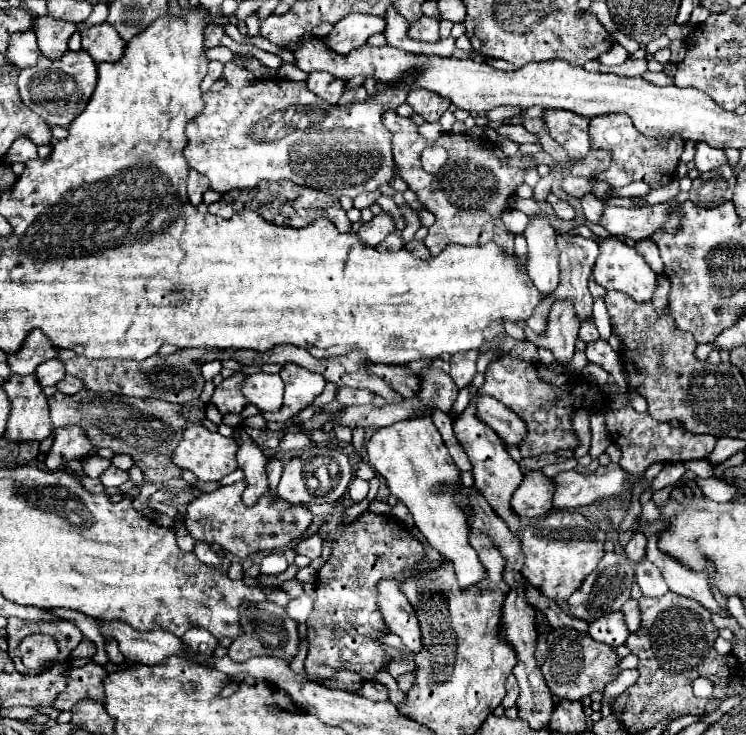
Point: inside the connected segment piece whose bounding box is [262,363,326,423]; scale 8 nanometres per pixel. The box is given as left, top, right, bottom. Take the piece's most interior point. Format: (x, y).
(302, 386)

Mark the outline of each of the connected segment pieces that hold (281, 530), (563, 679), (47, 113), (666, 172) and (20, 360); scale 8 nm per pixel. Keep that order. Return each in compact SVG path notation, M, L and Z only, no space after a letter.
M236 481L228 487L218 487L212 493L204 493L188 503L186 509L186 529L196 541L218 543L230 555L238 559L246 559L256 551L272 551L290 545L294 539L302 537L314 515L306 505L292 505L286 511L274 509L274 491L266 491L252 507L244 505L242 493L246 489L246 481Z
M550 629L548 631L548 657L546 657L546 661L540 669L542 669L542 675L546 675L546 683L548 683L548 687L552 689L552 693L556 697L574 701L574 699L588 697L594 691L604 691L604 687L608 683L618 679L620 661L622 661L622 657L614 651L614 647L592 639L590 633L578 633L576 629Z
M84 49L66 51L60 59L48 59L40 53L34 67L18 73L18 89L24 105L40 115L50 127L68 127L86 109L96 89L96 63Z
M602 115L594 117L590 123L590 141L594 149L610 149L612 151L612 165L608 171L600 173L602 177L613 187L622 187L635 179L646 181L648 185L662 187L670 181L670 175L674 175L676 165L680 161L684 143L670 143L664 139L654 139L642 135L626 115Z
M34 329L28 333L24 345L16 351L16 355L8 355L8 365L16 375L30 375L42 361L54 357L58 357L58 351L52 341L40 329Z

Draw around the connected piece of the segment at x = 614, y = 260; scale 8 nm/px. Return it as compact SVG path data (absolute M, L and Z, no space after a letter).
M598 237L596 243L600 247L600 255L598 255L598 259L594 263L594 269L592 269L594 281L608 291L612 291L612 289L622 291L638 303L650 301L652 293L656 289L656 273L650 269L650 265L644 261L644 257L638 255L636 249L632 249L630 245L626 245L618 237Z

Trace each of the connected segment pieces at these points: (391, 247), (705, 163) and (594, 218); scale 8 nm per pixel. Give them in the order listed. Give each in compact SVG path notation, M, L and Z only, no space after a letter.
M390 233L384 241L382 241L382 245L378 245L378 249L382 249L382 251L398 251L398 249L402 249L404 247L404 241L402 241L402 237L398 235L398 233Z
M696 143L694 163L696 163L696 169L698 169L700 173L718 169L718 167L722 167L722 165L730 165L730 163L728 163L728 157L726 157L726 153L724 153L722 149L714 149L714 147L702 145L702 143Z
M584 195L582 199L580 199L580 203L582 203L582 209L584 209L584 215L588 217L588 221L592 221L592 223L598 223L598 213L602 213L602 209L604 209L604 205L594 197L594 195Z

